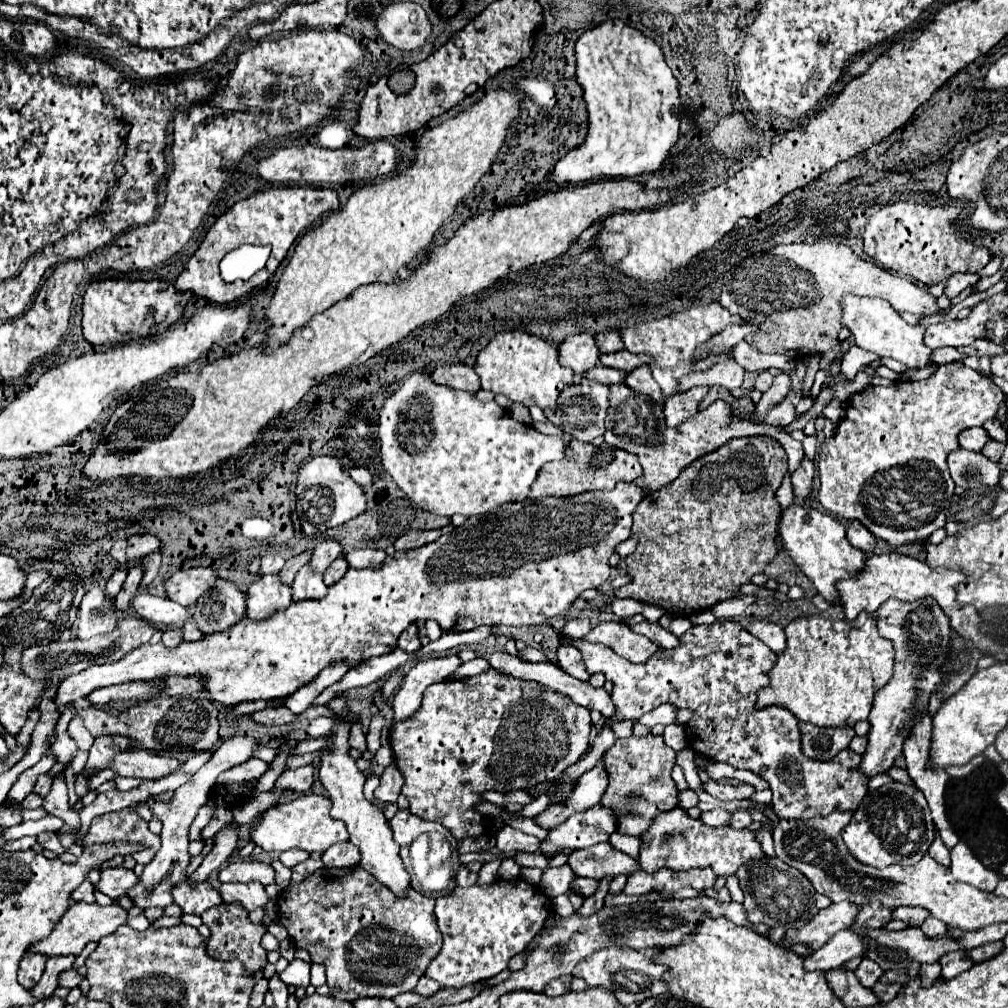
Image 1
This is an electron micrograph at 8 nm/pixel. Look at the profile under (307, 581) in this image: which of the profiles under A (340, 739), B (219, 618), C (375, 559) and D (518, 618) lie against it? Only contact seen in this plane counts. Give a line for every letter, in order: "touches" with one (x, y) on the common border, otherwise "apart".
A: apart
B: apart
C: apart
D: touches (312, 598)

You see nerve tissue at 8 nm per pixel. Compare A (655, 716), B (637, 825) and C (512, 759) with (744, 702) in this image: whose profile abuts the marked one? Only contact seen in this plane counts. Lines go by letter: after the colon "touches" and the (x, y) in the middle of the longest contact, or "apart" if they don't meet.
A: touches (657, 707)
B: touches (609, 747)
C: touches (577, 761)

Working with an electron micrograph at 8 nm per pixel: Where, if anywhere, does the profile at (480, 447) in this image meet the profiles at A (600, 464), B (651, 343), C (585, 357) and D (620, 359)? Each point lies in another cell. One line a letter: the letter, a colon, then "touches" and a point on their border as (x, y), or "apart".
A: touches (549, 462)
B: apart
C: apart
D: apart

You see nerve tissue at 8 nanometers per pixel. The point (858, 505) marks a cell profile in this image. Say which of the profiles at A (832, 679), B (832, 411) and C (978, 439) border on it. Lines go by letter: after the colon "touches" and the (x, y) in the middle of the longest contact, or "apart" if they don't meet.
A: apart
B: touches (843, 415)
C: touches (964, 430)

